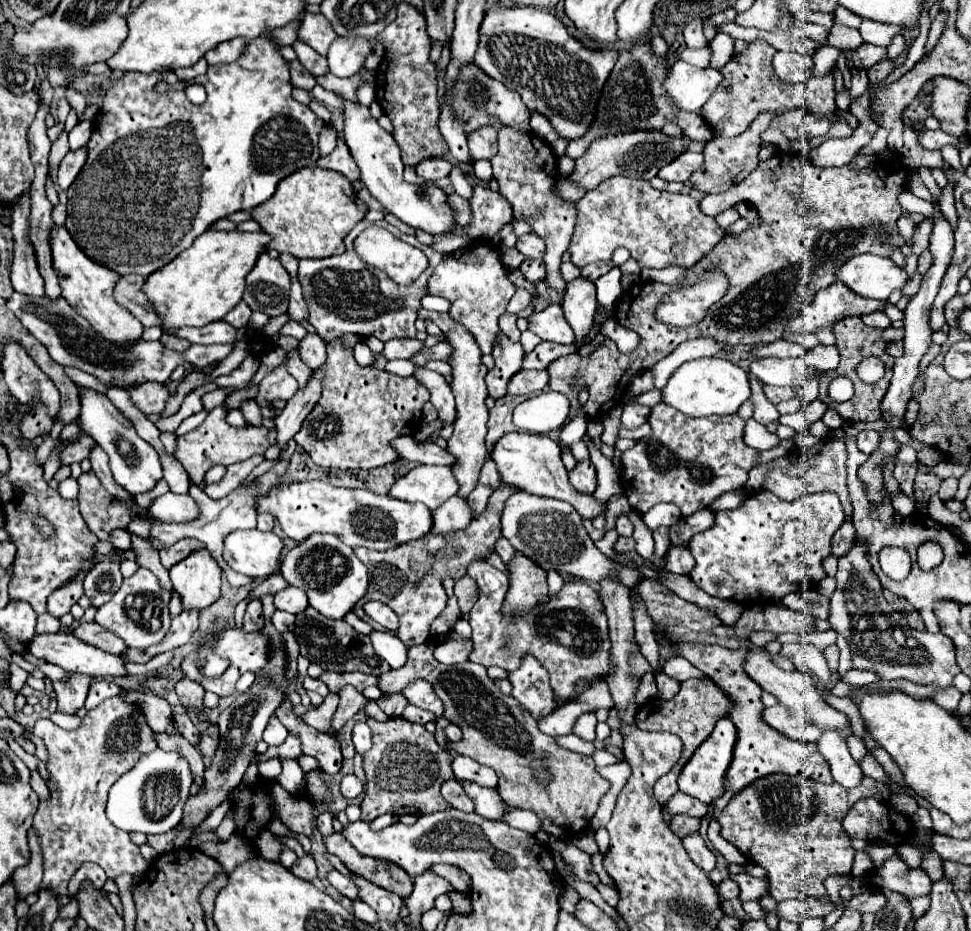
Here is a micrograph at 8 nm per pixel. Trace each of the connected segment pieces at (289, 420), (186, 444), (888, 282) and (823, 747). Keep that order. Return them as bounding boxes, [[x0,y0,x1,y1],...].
[[276,369,322,449],[174,405,270,485],[834,253,908,299],[818,731,864,789]]

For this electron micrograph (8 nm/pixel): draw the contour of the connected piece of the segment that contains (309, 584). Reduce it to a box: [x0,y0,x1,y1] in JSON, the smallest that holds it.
[282,533,368,619]

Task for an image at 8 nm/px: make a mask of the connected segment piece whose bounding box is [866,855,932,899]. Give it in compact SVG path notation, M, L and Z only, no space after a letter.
M898 855L886 859L874 873L866 875L866 881L874 889L896 891L908 899L930 895L932 881L922 869L910 869Z

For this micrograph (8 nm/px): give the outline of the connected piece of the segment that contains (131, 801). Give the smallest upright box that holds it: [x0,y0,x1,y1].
[106,749,194,833]

